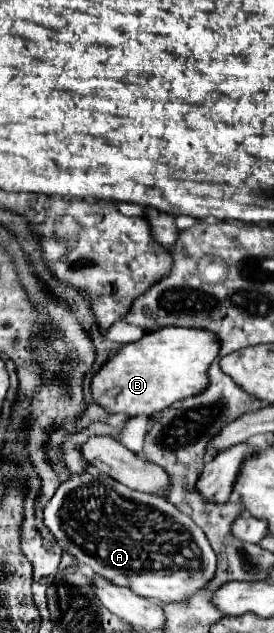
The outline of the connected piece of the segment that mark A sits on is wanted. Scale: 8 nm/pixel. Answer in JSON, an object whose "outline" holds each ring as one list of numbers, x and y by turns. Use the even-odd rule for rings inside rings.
{"outline":[[88,472,72,474,46,504,44,524,70,556,90,566,94,574,114,582,116,586,126,586,142,598,152,598,166,604,186,602,198,590,206,588,216,574,216,554,206,534,186,514,162,496,130,490,112,478,96,480]]}

